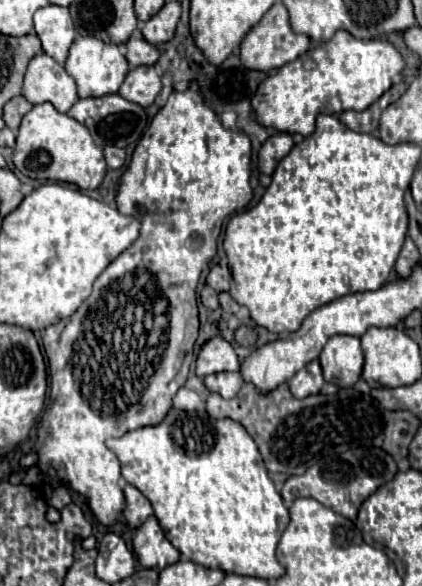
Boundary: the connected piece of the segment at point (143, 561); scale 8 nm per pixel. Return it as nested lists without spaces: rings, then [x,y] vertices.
[[[154,515],[136,529],[132,547],[134,547],[134,553],[140,561],[140,565],[148,567],[148,569],[154,569],[154,567],[164,569],[180,559],[178,549],[166,539],[166,535]]]

